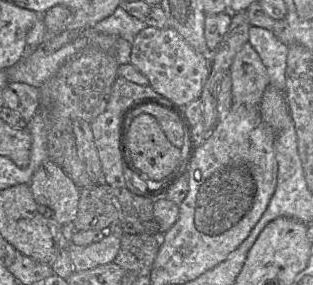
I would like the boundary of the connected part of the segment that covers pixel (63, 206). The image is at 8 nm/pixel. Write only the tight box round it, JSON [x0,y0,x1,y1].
[29,159,80,228]

